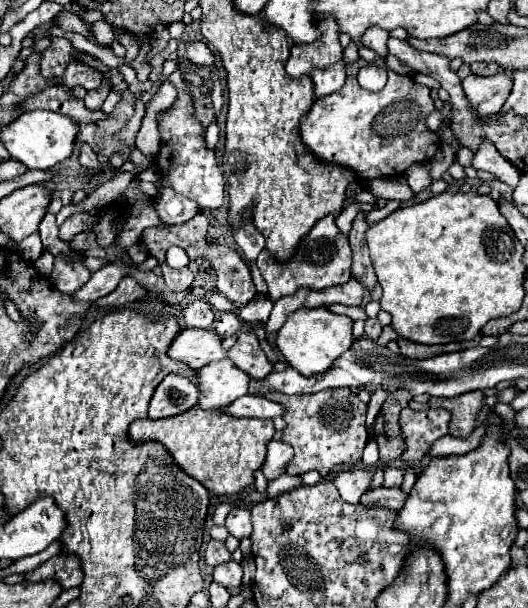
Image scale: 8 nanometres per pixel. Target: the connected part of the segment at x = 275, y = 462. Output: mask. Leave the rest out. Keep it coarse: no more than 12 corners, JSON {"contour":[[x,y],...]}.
{"contour":[[282,441],[268,443],[264,475],[276,479],[292,459]]}

